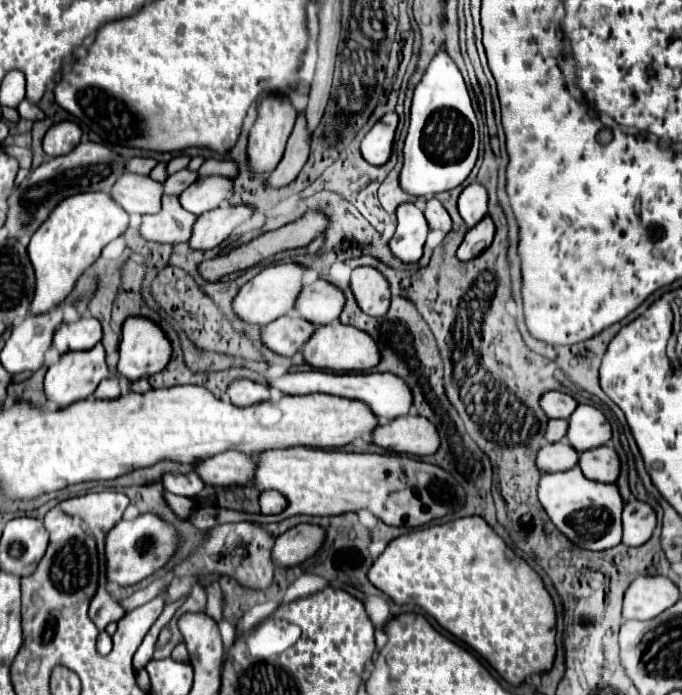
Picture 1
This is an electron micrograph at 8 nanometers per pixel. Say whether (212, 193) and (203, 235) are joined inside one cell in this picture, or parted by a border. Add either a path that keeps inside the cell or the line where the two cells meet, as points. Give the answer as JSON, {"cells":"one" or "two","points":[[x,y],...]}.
{"cells":"two","points":[[198,216],[202,216],[204,213],[207,213],[212,209],[217,209],[223,202],[229,202]]}

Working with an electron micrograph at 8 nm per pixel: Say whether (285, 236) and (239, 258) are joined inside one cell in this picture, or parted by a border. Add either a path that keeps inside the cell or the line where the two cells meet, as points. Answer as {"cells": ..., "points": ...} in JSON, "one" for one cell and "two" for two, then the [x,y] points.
{"cells":"one","points":[[262,246]]}

